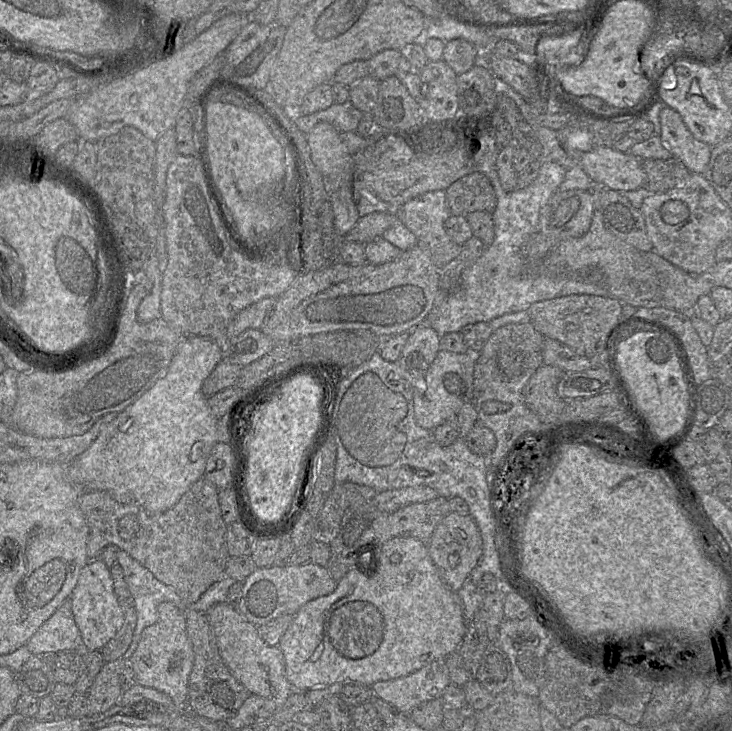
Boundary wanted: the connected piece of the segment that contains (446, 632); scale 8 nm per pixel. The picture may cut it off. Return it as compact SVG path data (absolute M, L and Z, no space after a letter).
M394 537L380 547L380 559L372 572L364 574L356 567L337 582L335 590L326 596L318 597L304 604L294 615L294 619L281 637L278 647L285 659L286 677L292 688L298 692L307 692L315 687L340 687L343 683L359 683L371 687L378 681L387 681L407 676L434 660L445 659L457 651L466 634L463 605L456 592L444 582L438 567L433 562L427 544L414 537Z

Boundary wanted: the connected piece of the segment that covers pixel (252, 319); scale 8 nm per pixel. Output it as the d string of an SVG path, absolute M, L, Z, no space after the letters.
M267 297L240 311L226 328L227 341L247 329L261 329L277 297Z

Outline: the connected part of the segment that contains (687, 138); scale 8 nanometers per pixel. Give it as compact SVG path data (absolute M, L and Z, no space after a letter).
M665 106L660 112L660 137L672 156L680 160L691 173L703 174L712 147L697 140L689 131L681 116Z

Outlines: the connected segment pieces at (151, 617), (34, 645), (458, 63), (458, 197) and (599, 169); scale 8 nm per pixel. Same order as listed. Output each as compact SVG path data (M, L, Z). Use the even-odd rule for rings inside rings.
M119 550L117 564L123 570L124 579L133 598L136 612L136 626L132 641L122 657L129 660L138 646L142 631L158 620L157 607L160 603L171 602L184 612L187 605L171 586L159 581L127 552Z
M70 597L40 626L26 646L33 655L82 650L82 637L73 618Z
M453 39L445 42L443 61L459 75L483 62L483 52L464 39Z
M479 170L456 180L445 192L452 216L467 216L475 211L493 214L497 206L493 186L489 178Z
M594 146L581 154L579 165L595 187L627 192L646 187L642 161L611 146Z

